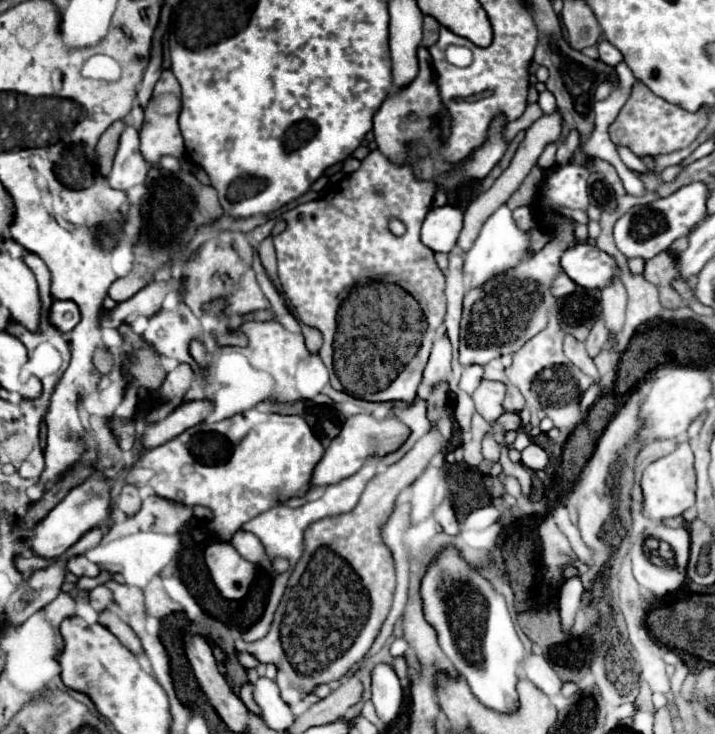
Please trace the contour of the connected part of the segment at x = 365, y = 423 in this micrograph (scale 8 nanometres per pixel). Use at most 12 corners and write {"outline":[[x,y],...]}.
{"outline":[[394,415],[348,417],[312,485],[354,475],[368,457],[398,451],[410,429]]}

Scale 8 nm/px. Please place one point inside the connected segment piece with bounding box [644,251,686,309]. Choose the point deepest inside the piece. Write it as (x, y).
(661, 270)

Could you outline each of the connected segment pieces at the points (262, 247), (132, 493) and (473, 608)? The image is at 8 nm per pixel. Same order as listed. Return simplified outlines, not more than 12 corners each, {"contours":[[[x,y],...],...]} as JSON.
{"contours":[[[270,237],[258,245],[260,261],[276,287],[276,253]],[[124,485],[116,507],[128,517],[140,511],[142,501],[134,485]],[[456,549],[422,579],[424,615],[482,705],[518,709],[524,645]]]}

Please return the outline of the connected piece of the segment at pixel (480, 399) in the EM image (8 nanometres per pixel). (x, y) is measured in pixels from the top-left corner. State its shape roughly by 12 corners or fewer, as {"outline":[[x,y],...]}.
{"outline":[[482,381],[476,411],[494,423],[502,413],[506,385]]}

